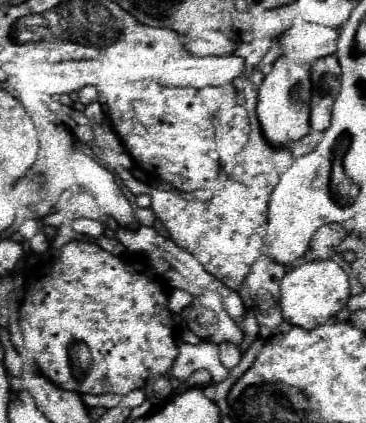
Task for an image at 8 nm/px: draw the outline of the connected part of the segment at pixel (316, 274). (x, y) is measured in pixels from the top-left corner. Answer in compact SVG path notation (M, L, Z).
M332 260L304 262L304 264L288 270L284 274L284 278L282 278L282 296L280 296L282 316L292 326L300 326L304 330L312 330L312 328L324 324L342 306L346 306L348 298L350 298L350 292L348 292L348 276Z

